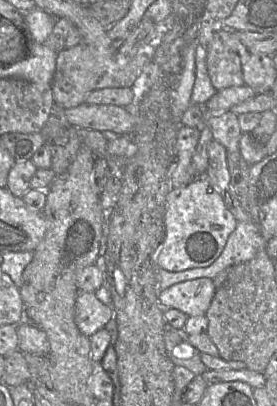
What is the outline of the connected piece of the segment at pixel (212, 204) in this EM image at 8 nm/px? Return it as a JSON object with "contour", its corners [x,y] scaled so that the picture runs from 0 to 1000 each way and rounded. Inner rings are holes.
{"contour":[[[718,433],[599,483],[596,591],[563,628],[570,660],[650,670],[758,655],[801,623],[856,544],[740,433]]]}

